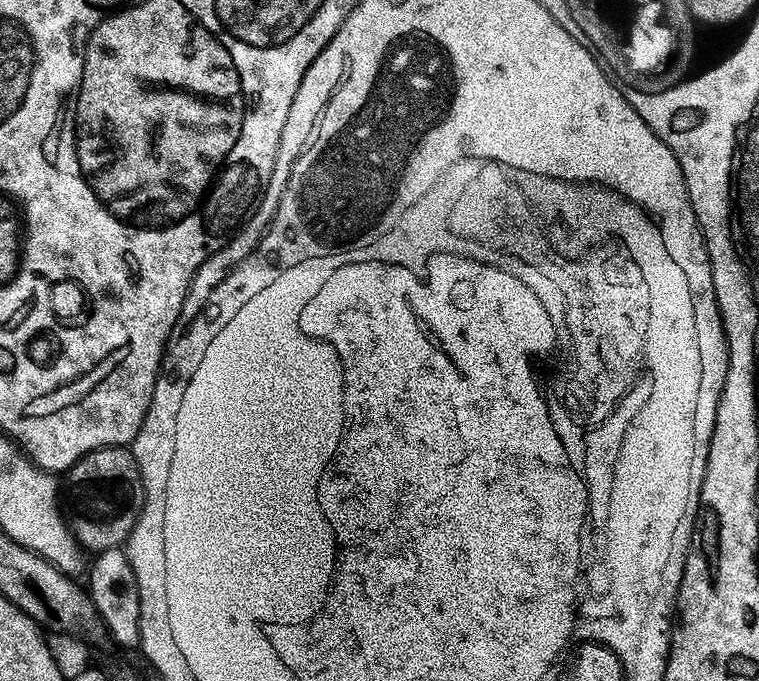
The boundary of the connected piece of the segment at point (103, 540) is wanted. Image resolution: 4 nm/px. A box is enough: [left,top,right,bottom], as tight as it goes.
[64,446,142,554]

